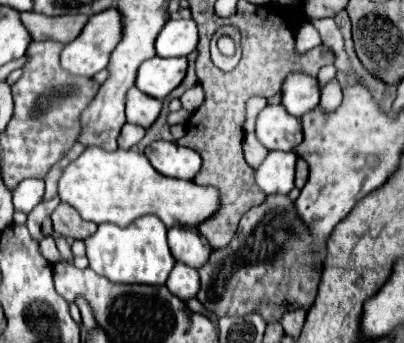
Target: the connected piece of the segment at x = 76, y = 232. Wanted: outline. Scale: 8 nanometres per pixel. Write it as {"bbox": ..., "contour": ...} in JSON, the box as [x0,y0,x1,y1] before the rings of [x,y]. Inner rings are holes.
{"bbox":[52,204,98,240],"contour":[[[58,204],[58,208],[52,214],[52,222],[54,222],[56,232],[60,232],[62,236],[68,236],[68,238],[74,238],[74,240],[84,240],[84,238],[92,236],[98,228],[94,222],[82,220],[80,214],[68,204]]]}

